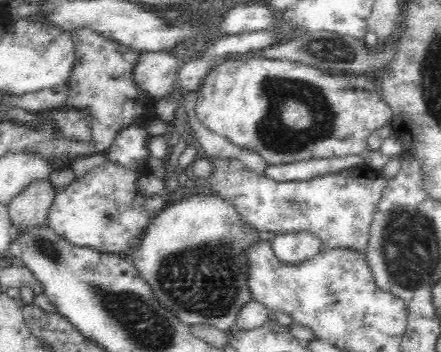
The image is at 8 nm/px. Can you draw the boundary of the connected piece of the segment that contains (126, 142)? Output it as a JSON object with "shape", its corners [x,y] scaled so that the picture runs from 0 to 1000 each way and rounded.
{"shape":[[[297,352],[265,381],[247,423],[234,429],[238,449],[302,489],[311,511],[331,497],[347,497],[338,474],[338,398],[345,392],[329,361]]]}

